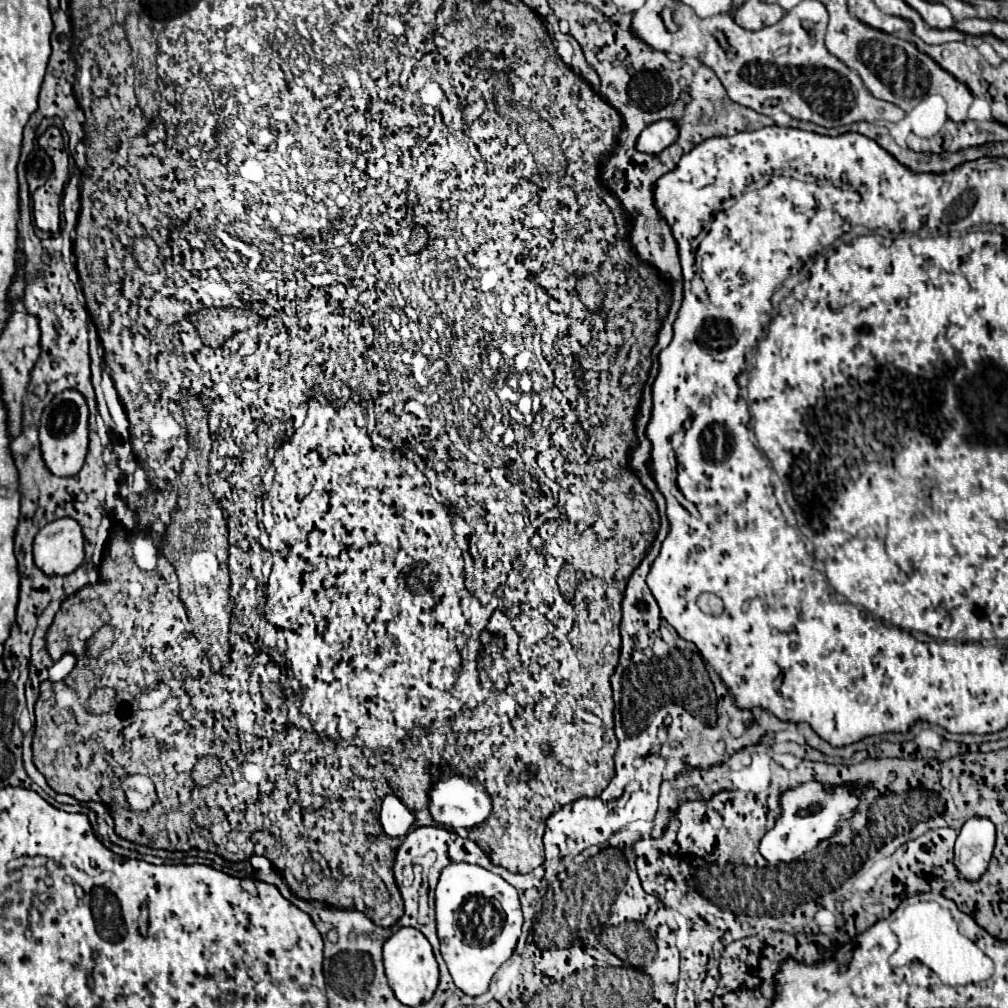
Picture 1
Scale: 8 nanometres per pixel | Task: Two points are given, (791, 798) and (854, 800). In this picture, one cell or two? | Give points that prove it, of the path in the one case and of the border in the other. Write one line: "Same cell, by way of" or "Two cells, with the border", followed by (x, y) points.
Same cell, by way of (807, 795)

